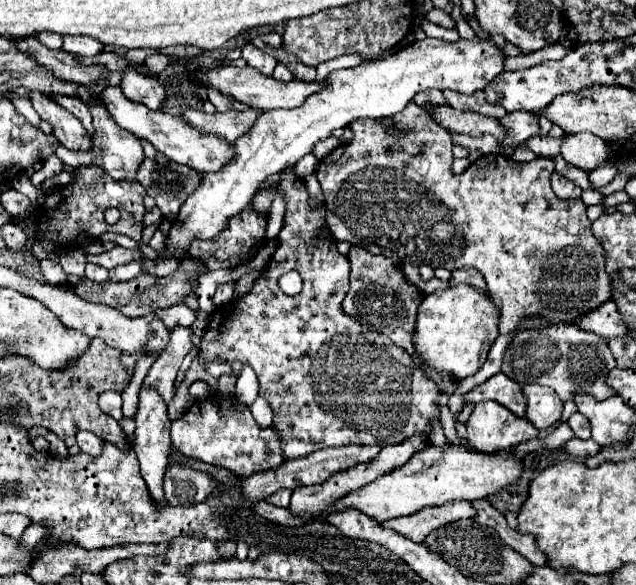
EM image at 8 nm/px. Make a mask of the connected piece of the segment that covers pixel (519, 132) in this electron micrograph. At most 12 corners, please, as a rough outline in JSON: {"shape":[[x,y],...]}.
{"shape":[[527,111],[507,113],[499,123],[511,127],[501,143],[503,155],[539,133],[539,121]]}

